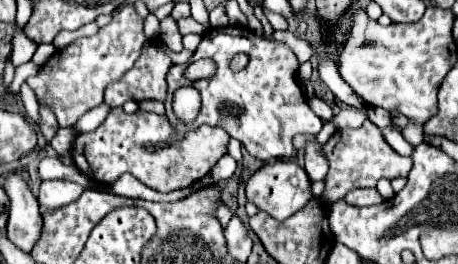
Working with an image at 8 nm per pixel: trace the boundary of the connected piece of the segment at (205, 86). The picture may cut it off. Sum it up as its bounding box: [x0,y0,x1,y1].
[146,27,323,161]

